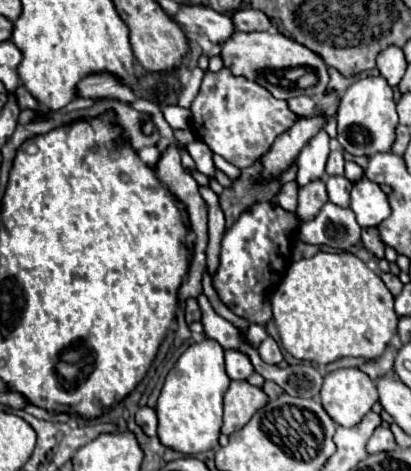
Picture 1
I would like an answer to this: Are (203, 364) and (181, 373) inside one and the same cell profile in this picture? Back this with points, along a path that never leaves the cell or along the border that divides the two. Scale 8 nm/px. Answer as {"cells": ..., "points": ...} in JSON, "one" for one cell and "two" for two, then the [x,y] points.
{"cells":"one","points":[[205,379],[185,379]]}

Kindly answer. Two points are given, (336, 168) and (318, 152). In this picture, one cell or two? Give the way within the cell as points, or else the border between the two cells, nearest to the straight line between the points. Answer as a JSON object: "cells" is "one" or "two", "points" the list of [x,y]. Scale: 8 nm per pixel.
{"cells":"two","points":[[326,176],[326,162],[329,158],[329,153],[333,150],[333,148]]}

